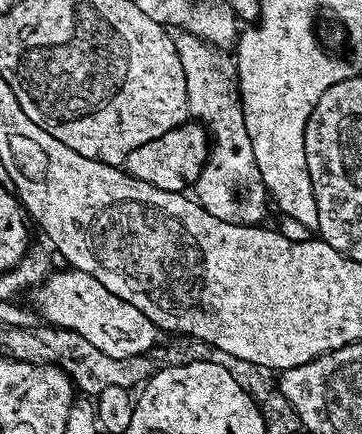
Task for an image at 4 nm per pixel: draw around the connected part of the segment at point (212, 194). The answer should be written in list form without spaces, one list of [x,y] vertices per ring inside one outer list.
[[[180,32],[175,37],[177,55],[181,55],[181,71],[185,71],[185,91],[187,92],[187,112],[198,124],[204,126],[209,134],[209,152],[203,169],[199,172],[193,186],[194,200],[198,201],[209,215],[217,215],[217,219],[225,219],[234,225],[257,225],[264,219],[269,209],[267,188],[261,179],[261,171],[257,167],[257,159],[253,155],[253,143],[249,139],[249,131],[245,127],[243,102],[239,100],[237,70],[234,56],[221,50],[216,45],[198,38],[197,35]]]

